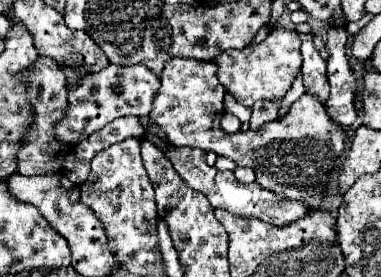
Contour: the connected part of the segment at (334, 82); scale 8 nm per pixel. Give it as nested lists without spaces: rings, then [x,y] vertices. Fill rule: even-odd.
[[[328,25],[326,29],[328,41],[326,47],[330,51],[328,59],[328,83],[330,83],[330,97],[324,103],[328,117],[338,127],[350,127],[356,121],[356,107],[354,107],[354,93],[356,93],[356,77],[348,65],[346,57],[346,41],[348,33],[344,25]]]

